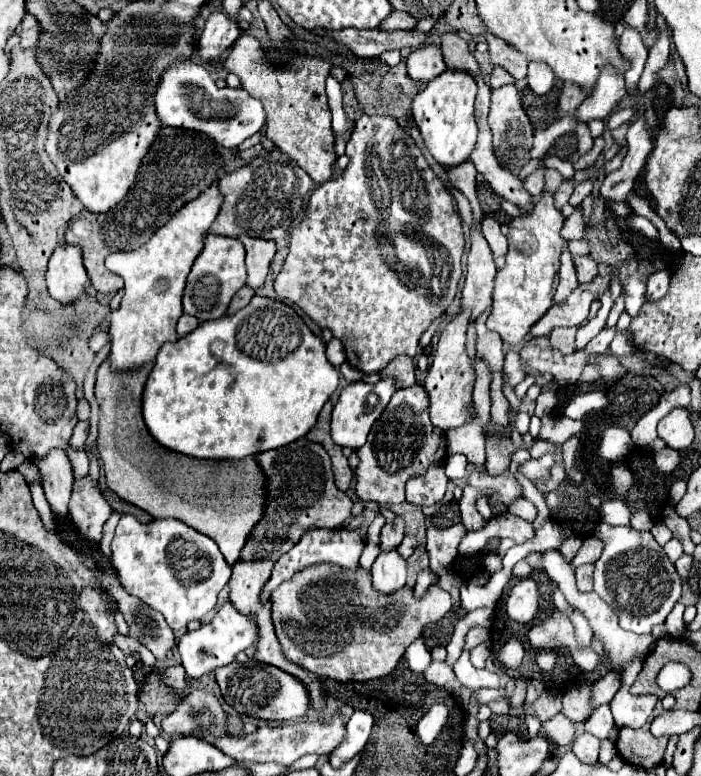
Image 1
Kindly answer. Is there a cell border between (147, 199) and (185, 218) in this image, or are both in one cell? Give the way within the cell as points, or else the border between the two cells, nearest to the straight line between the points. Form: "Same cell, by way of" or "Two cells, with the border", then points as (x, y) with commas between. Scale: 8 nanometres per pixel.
Two cells, with the border (154, 234), (173, 217), (177, 210), (180, 210), (185, 204), (195, 201), (201, 196)

